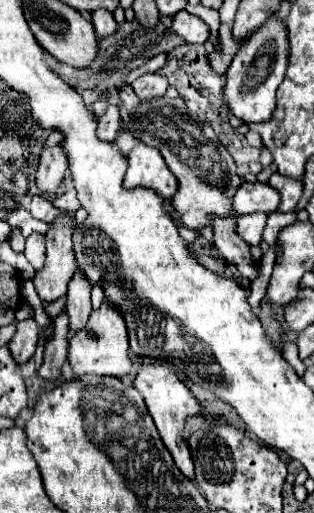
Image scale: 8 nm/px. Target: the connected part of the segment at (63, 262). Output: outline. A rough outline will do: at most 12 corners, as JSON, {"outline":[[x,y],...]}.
{"outline":[[74,212],[46,232],[46,262],[32,278],[46,302],[66,296],[76,272]]}

